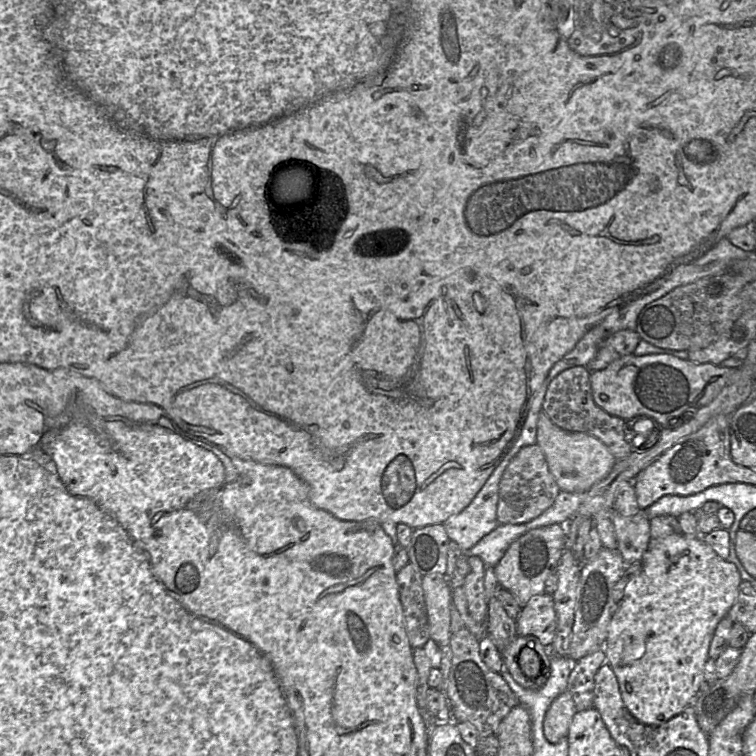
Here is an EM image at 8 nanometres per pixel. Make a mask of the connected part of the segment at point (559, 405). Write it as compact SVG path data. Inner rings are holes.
M575 366L560 372L549 384L542 409L558 427L569 432L583 432L601 440L618 461L627 457L632 448L625 439L624 419L600 408L593 399L591 371L585 366Z

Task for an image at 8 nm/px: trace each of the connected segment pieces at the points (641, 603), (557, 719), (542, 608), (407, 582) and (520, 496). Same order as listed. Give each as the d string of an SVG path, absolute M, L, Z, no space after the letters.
M673 534L667 537L652 540L649 548L641 560L642 568L628 582L624 590L624 596L617 605L608 627L607 638L604 644L606 663L613 669L624 705L631 715L640 723L648 726L660 726L674 716L680 714L689 705L693 705L698 696L699 686L704 675L704 666L709 659L708 651L717 624L728 614L737 596L738 588L742 582L741 575L732 562L722 559L703 537L687 537L685 534Z
M566 690L548 708L543 721L543 731L550 743L558 743L568 736L569 726L577 709L571 693Z
M543 593L532 597L523 607L516 623L518 635L534 636L544 646L550 647L557 630L553 596Z
M409 562L396 574L405 631L411 647L423 648L429 640L429 622L422 575Z
M535 443L525 446L505 469L499 487L497 519L499 524L522 524L540 516L554 503L560 488L550 472L541 447Z

